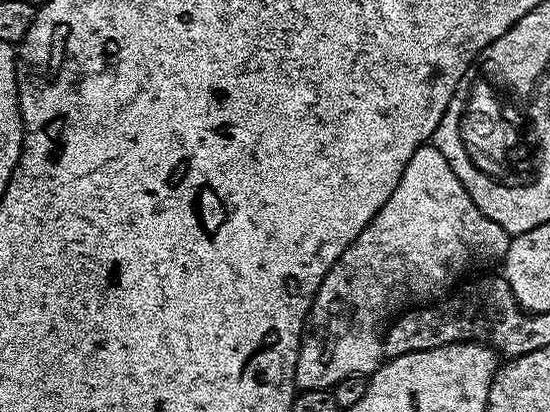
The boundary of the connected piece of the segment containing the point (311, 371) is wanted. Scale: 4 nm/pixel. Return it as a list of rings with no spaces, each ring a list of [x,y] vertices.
[[[432,143],[420,145],[418,151],[414,151],[414,155],[410,155],[410,163],[406,163],[406,167],[402,171],[402,179],[398,179],[398,187],[394,187],[394,195],[390,195],[390,199],[386,199],[386,203],[378,211],[378,215],[374,215],[372,222],[356,236],[354,243],[350,243],[350,247],[346,247],[344,254],[336,260],[334,267],[330,267],[326,279],[320,284],[320,290],[316,292],[316,297],[312,300],[312,310],[308,312],[308,324],[304,326],[304,336],[300,339],[300,354],[296,364],[297,390],[331,389],[342,379],[355,373],[365,375],[375,373],[385,360],[384,330],[386,323],[393,320],[397,310],[401,307],[419,307],[425,303],[435,302],[449,288],[447,285],[452,273],[464,273],[467,269],[474,268],[475,265],[488,265],[491,261],[503,262],[508,253],[509,240],[510,235],[506,231],[502,231],[502,227],[498,227],[498,223],[494,223],[494,219],[486,219],[486,215],[482,215],[482,211],[478,211],[478,207],[474,207],[474,199],[470,199],[466,187],[462,187],[462,183],[458,183],[458,175],[454,175],[445,150]]]

